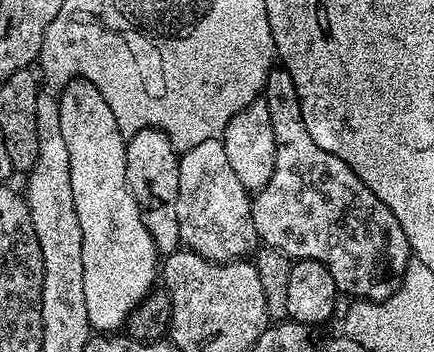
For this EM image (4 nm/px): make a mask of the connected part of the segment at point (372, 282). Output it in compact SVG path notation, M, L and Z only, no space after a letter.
M271 69L261 97L265 104L269 104L275 159L269 184L254 191L251 200L253 228L260 243L277 248L292 260L304 258L325 264L340 295L352 294L352 299L373 303L383 302L393 296L407 270L408 262L413 258L411 246L405 240L405 232L401 232L401 224L397 224L397 216L393 216L393 212L389 212L389 208L385 208L385 204L381 204L381 200L377 200L377 196L373 196L369 188L365 188L365 184L361 184L361 180L352 172L349 164L345 164L345 160L325 152L325 148L317 148L313 136L309 136L305 128L297 88L293 88L293 76L289 76L287 70Z

